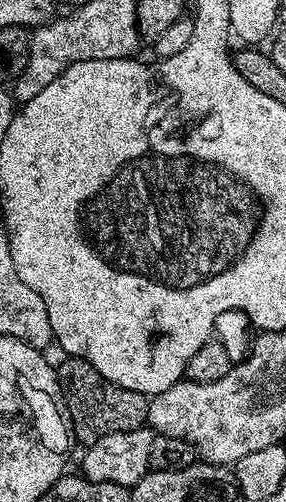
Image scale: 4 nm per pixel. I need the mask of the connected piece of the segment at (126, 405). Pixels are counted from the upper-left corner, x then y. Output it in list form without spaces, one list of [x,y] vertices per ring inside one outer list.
[[[69,356],[60,368],[56,369],[56,380],[60,384],[62,403],[68,414],[68,423],[73,437],[87,446],[106,438],[106,434],[118,434],[126,430],[145,427],[148,423],[149,397],[141,392],[126,390],[98,374],[90,362],[77,356]]]

